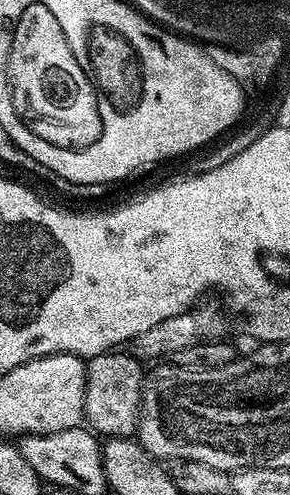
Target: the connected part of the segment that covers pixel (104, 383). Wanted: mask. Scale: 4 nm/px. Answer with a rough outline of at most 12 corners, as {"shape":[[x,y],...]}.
{"shape":[[128,351],[91,358],[84,421],[131,438],[146,376]]}

